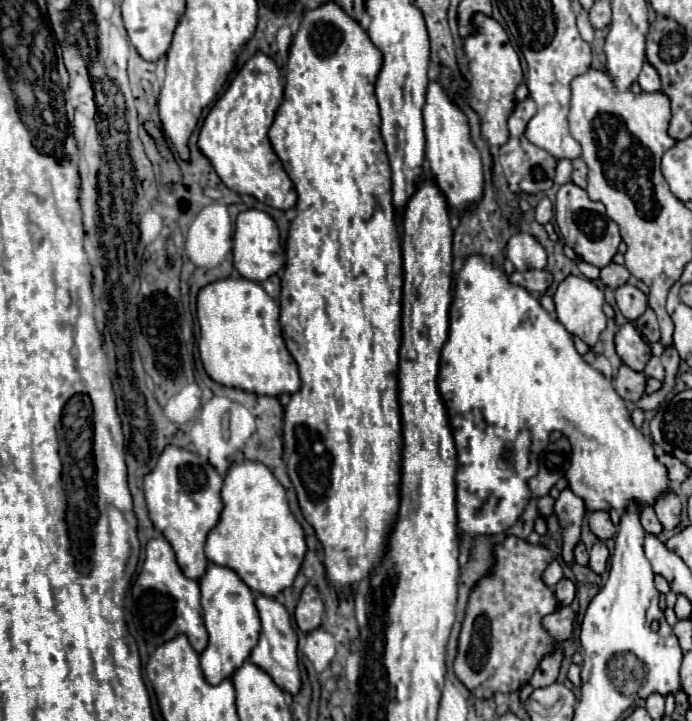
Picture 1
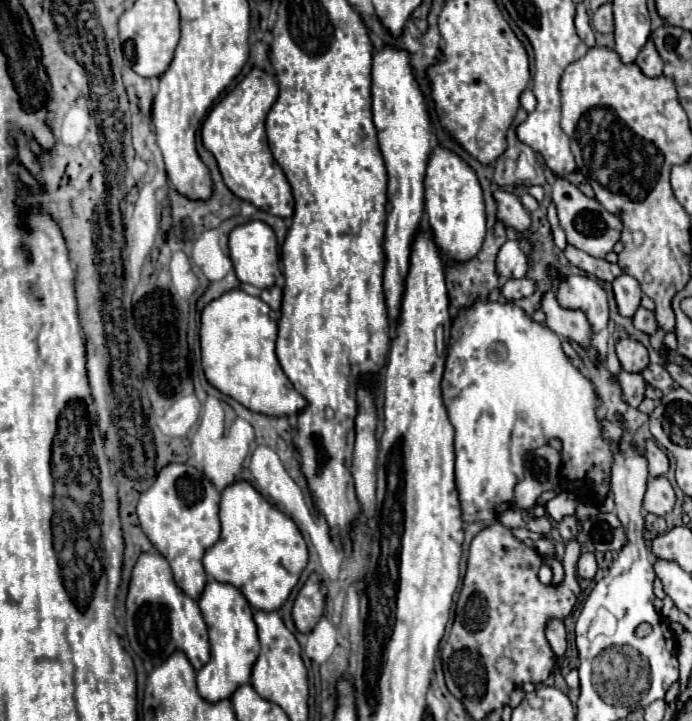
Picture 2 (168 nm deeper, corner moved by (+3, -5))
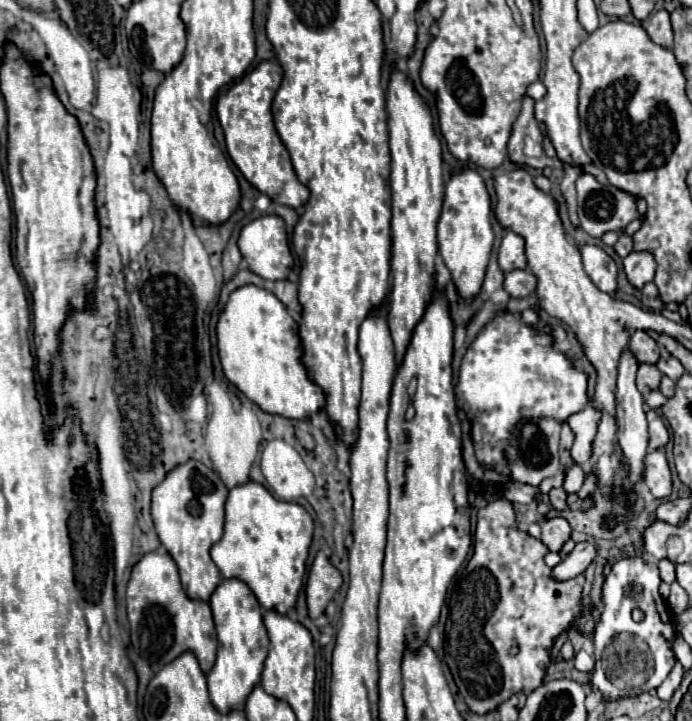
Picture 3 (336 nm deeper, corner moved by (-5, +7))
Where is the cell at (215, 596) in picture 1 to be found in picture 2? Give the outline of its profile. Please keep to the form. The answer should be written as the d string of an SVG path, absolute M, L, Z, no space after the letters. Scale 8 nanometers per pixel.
M216 580L208 582L198 604L210 636L210 662L198 672L198 692L206 702L214 704L218 700L228 700L236 688L250 682L250 672L254 660L258 658L260 644L256 624L252 620L254 610L242 592L232 584L222 584Z

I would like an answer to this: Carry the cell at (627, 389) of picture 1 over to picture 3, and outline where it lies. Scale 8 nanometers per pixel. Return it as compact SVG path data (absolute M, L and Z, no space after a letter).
M640 364L638 366L638 374L636 374L636 384L638 384L638 390L646 396L648 392L656 390L658 384L660 384L660 370L654 366L654 364Z

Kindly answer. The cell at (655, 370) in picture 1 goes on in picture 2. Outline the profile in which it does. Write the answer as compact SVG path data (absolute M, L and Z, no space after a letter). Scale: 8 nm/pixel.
M650 364L650 366L646 366L644 372L642 372L642 376L644 376L644 380L646 380L650 386L658 388L658 390L664 392L664 394L674 388L672 376L670 376L670 374L666 372L666 368L660 366L660 364Z

